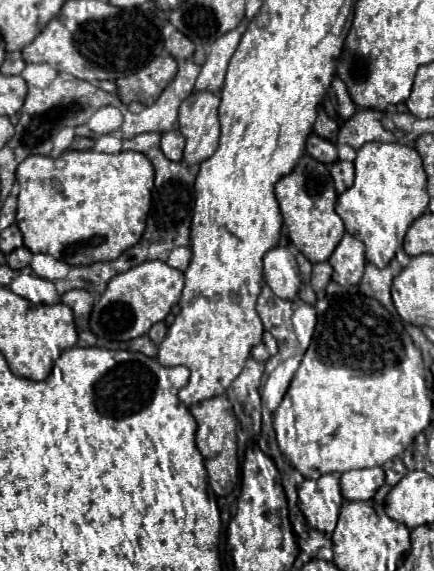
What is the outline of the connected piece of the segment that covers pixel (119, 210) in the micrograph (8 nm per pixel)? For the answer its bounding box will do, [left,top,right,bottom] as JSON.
[16,150,154,266]

